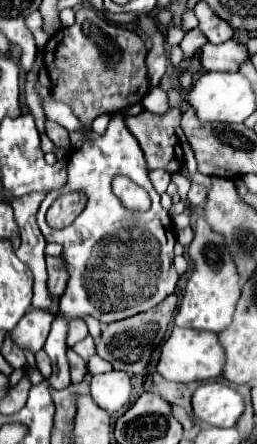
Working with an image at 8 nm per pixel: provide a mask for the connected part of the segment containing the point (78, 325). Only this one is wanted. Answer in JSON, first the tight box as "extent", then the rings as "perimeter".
{"extent":[67,319,87,347],"perimeter":[[[71,319],[69,321],[69,331],[67,331],[67,347],[73,347],[77,341],[81,341],[87,335],[87,325],[81,319]]]}

